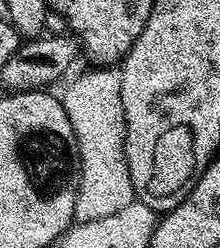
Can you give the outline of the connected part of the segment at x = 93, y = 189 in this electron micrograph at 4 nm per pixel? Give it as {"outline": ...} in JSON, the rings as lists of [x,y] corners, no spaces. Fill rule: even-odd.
{"outline":[[[109,67],[90,70],[73,80],[61,93],[62,105],[75,131],[77,157],[81,160],[73,212],[73,220],[77,223],[107,219],[107,215],[115,215],[115,211],[123,211],[123,207],[135,201],[125,154],[126,117],[123,115],[121,76]]]}

